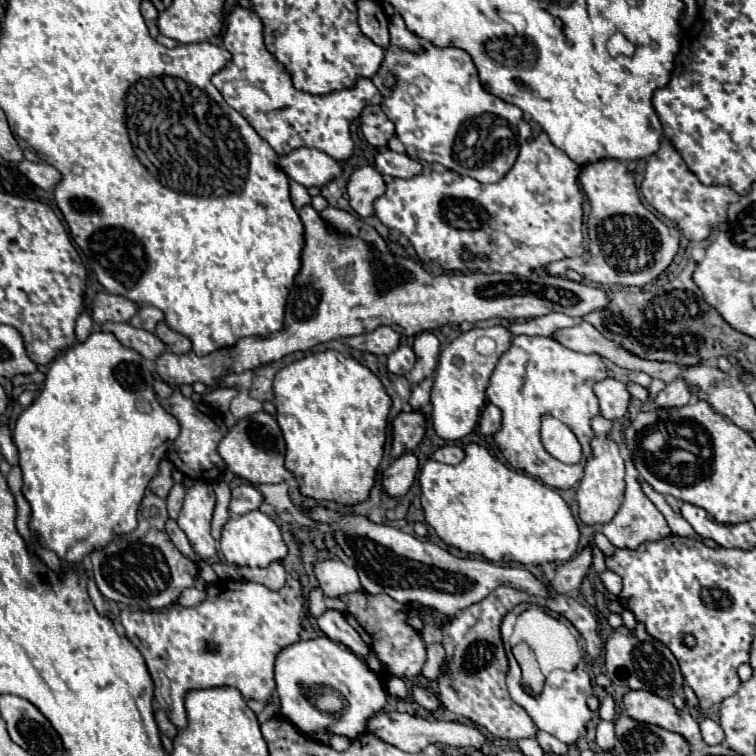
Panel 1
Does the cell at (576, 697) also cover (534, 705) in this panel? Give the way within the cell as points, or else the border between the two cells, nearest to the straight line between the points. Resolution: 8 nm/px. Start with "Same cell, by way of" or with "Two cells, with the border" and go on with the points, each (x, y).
Same cell, by way of (572, 694), (539, 710)

